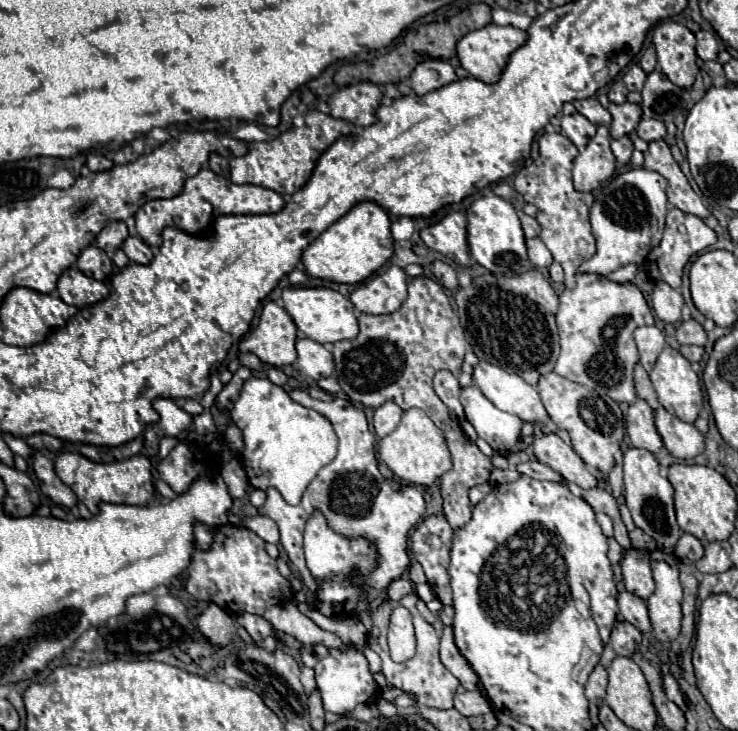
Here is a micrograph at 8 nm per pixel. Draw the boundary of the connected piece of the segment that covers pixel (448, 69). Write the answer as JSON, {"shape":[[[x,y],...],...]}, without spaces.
{"shape":[[[424,60],[416,66],[416,80],[414,80],[414,72],[410,76],[410,86],[418,96],[424,96],[428,92],[434,92],[446,84],[456,82],[458,76],[454,72],[454,68],[446,62],[446,60]]]}

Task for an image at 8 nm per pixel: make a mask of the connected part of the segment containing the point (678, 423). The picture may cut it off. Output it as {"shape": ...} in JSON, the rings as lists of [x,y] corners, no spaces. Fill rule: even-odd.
{"shape":[[[658,408],[654,412],[654,422],[666,450],[672,456],[686,460],[704,452],[704,436],[694,424],[688,424],[674,414],[668,414],[664,408]]]}

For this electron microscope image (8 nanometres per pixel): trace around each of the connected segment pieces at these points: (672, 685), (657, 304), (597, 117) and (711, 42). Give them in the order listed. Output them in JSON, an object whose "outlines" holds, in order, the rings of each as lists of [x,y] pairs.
{"outlines":[[[[663,663],[661,666],[663,674],[663,688],[669,700],[672,700],[677,706],[684,706],[684,699],[679,689],[677,680],[670,674],[670,665]]],[[[658,282],[652,292],[652,308],[662,322],[676,324],[682,316],[684,298],[678,290],[670,288],[666,282]]],[[[596,98],[576,100],[576,102],[574,102],[574,108],[576,108],[582,116],[586,116],[594,126],[600,126],[600,124],[610,126],[610,122],[612,122],[610,112],[608,112]]],[[[700,30],[696,32],[696,54],[702,58],[702,60],[717,60],[720,51],[719,41],[717,36],[714,36],[712,32],[706,32],[706,30]]]]}

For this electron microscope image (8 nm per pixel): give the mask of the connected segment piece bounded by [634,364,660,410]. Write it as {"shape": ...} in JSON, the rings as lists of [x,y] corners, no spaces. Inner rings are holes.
{"shape":[[[636,364],[636,368],[634,368],[634,386],[636,386],[638,398],[646,400],[654,410],[660,406],[658,398],[656,398],[656,392],[654,392],[654,386],[652,386],[652,382],[648,378],[648,372],[640,364]]]}

